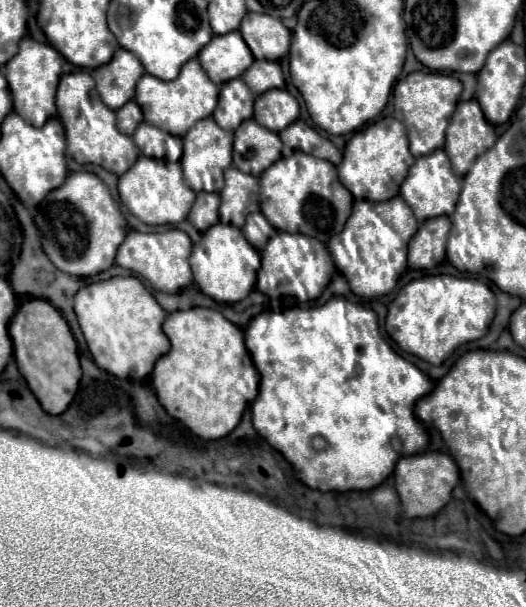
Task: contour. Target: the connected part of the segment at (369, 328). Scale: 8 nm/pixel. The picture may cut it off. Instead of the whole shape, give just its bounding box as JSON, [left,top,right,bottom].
[245,297,433,491]

